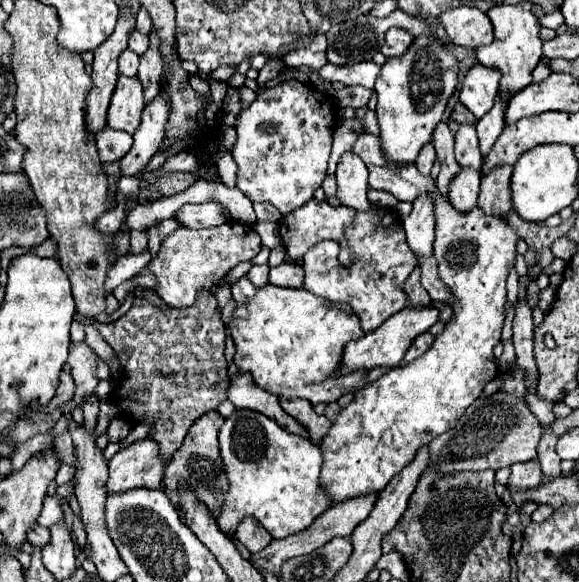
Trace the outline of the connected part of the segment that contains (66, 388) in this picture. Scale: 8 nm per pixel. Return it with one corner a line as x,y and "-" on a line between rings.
64,369
64,371
60,373
60,385
58,385
56,395
52,397
52,401
50,401
48,405
36,407
36,409
38,409
38,411
44,411
44,413
52,413
54,409
60,409
66,401
70,401
72,395
74,395
74,379
72,379
70,371

